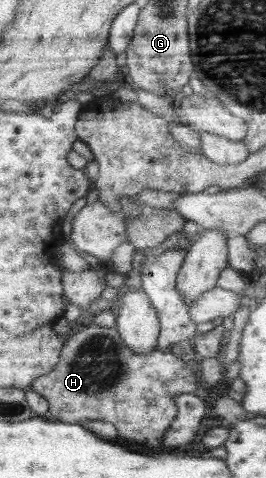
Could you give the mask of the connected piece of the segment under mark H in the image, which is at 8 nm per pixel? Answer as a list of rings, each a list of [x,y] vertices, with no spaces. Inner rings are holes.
[[[91,325],[87,328],[77,329],[69,333],[65,349],[62,349],[61,363],[49,374],[40,377],[39,380],[33,384],[33,390],[37,393],[41,393],[50,402],[50,413],[55,415],[60,422],[68,422],[69,424],[84,424],[85,421],[107,421],[117,425],[117,429],[120,430],[123,437],[127,439],[133,439],[141,445],[151,445],[151,447],[161,447],[163,445],[163,439],[170,431],[173,423],[177,421],[177,417],[180,416],[180,407],[177,404],[177,397],[181,397],[181,394],[194,394],[199,391],[199,382],[197,381],[200,376],[200,368],[192,367],[185,361],[183,357],[179,357],[172,350],[156,349],[153,353],[137,353],[127,341],[124,340],[123,334],[116,328],[100,327]]]

